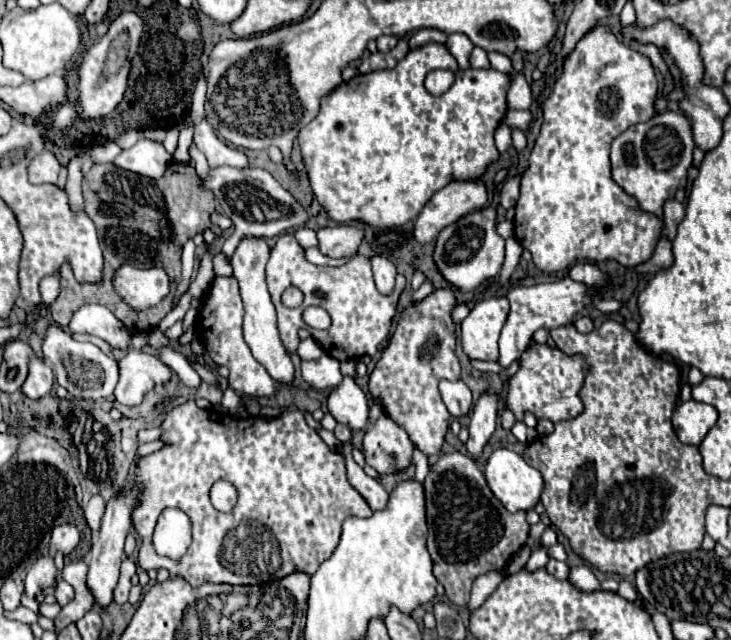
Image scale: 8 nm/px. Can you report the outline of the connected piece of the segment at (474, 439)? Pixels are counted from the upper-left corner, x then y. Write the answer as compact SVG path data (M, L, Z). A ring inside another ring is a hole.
M483 392L481 398L475 402L471 414L469 414L469 440L467 450L471 456L481 456L483 446L489 442L491 434L497 426L497 406L499 398L497 394Z

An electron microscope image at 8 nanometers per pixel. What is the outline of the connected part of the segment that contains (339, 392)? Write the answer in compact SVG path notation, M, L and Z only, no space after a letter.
M345 376L327 400L331 416L347 424L351 430L365 430L369 426L369 402L365 392L355 384L353 378Z

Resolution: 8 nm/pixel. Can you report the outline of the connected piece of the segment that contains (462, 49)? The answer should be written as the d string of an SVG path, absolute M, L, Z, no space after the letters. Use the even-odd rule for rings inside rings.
M451 34L445 46L453 54L453 58L459 62L461 68L469 68L469 54L475 48L475 44L465 34Z

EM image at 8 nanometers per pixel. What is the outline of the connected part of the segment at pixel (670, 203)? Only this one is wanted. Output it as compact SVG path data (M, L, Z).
M673 198L665 200L665 204L663 204L663 222L665 222L665 234L667 236L671 236L671 238L675 236L679 222L685 218L683 214L685 214L685 208L683 208L681 202L677 202Z

